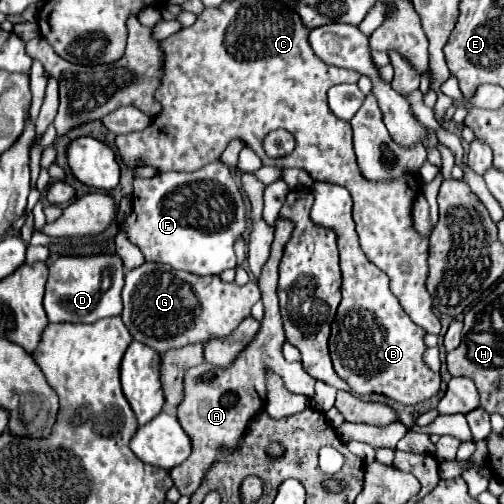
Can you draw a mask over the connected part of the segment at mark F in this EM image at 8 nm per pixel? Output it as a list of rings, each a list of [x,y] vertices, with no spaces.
[[[212,162],[196,172],[164,172],[154,178],[136,178],[132,192],[132,214],[118,226],[140,248],[148,262],[170,264],[172,268],[192,274],[222,274],[226,268],[236,268],[234,240],[246,228],[244,192],[236,178],[230,176],[228,166]]]

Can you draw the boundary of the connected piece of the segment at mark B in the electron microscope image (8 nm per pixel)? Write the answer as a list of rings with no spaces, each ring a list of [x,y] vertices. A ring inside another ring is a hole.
[[[314,182],[314,206],[310,218],[318,226],[328,226],[338,234],[342,268],[342,302],[332,322],[330,358],[336,374],[354,394],[384,394],[400,404],[418,404],[432,398],[440,388],[440,374],[426,368],[422,352],[424,330],[416,326],[402,310],[388,288],[388,276],[374,266],[360,250],[352,220],[352,198],[346,188]]]

